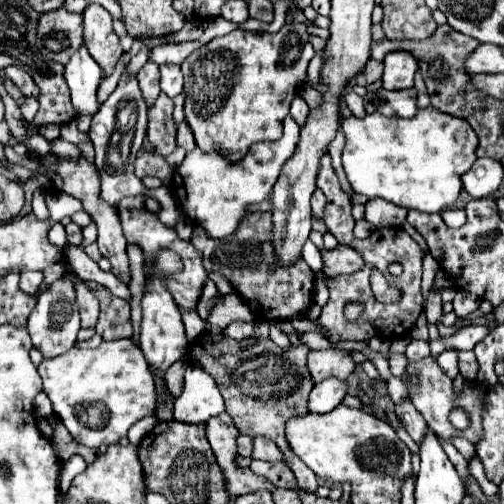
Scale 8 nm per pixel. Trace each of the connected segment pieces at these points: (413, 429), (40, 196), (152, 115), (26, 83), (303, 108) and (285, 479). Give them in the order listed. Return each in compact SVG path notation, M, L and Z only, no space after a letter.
M404 399L400 403L396 403L396 417L398 421L406 427L408 435L414 441L422 441L422 435L426 433L426 421L422 419L422 415L416 411L416 407L410 403L410 399Z
M36 190L32 200L32 212L39 220L48 220L49 210L45 204L46 192Z
M160 93L154 107L148 111L148 139L164 157L168 157L176 147L176 123L172 111L172 99L164 93Z
M10 65L10 67L4 69L4 73L6 73L6 77L10 77L10 79L14 81L14 85L16 85L26 97L38 97L38 87L36 87L36 83L32 81L32 77L30 77L24 69L20 69L20 67L16 67L16 65Z
M296 95L296 99L292 101L292 107L290 107L290 115L294 117L294 121L302 127L308 119L308 105L306 101L302 99L302 95Z
M254 459L250 469L266 479L270 479L274 485L278 487L286 487L286 489L298 489L296 479L292 469L286 463L270 463L270 461L258 461Z

